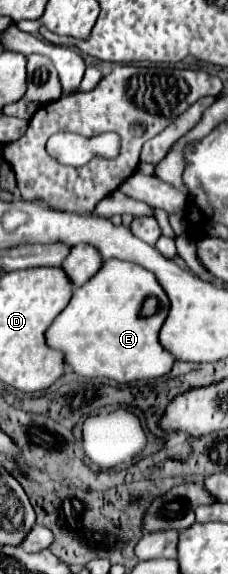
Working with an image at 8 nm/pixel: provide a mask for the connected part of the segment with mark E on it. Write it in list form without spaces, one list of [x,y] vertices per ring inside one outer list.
[[[110,258],[84,286],[72,290],[68,306],[46,330],[46,344],[60,350],[64,362],[84,378],[108,378],[122,384],[158,378],[168,374],[174,364],[174,356],[158,342],[168,308],[168,296],[152,272],[138,264]]]

